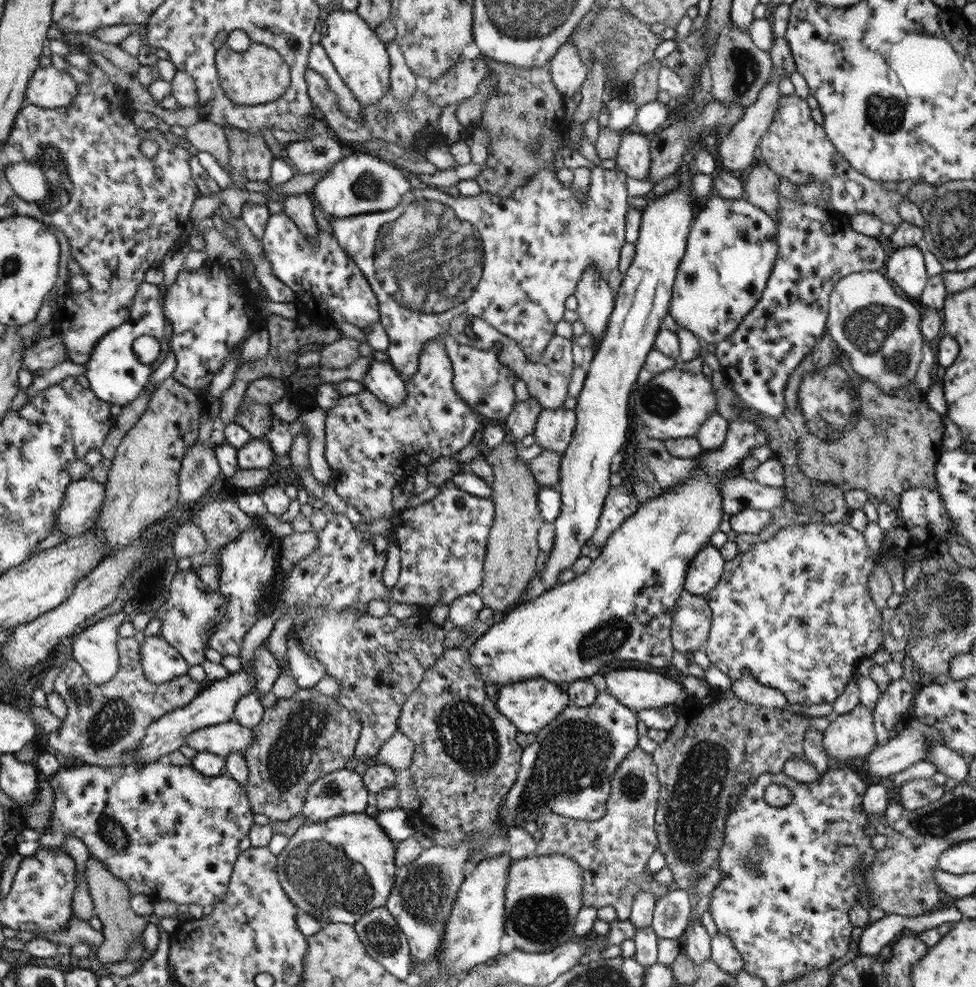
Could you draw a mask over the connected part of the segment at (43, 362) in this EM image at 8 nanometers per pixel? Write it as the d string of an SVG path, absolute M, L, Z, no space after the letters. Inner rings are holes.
M56 334L39 339L34 345L29 343L24 347L24 368L31 373L33 371L43 373L50 367L55 367L59 362L66 360L68 360L66 348Z

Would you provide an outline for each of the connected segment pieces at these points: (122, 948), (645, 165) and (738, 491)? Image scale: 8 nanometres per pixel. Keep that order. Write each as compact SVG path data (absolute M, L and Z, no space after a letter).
M88 857L85 862L85 875L90 889L92 901L94 901L94 915L97 916L104 928L104 943L97 947L94 957L102 964L125 961L126 948L135 946L134 940L138 935L143 935L144 929L149 924L149 917L137 916L130 907L133 893L127 882L116 877L110 869L106 868L104 861L96 857Z
M625 131L621 136L617 168L636 180L647 180L650 172L649 136L640 132Z
M744 477L721 479L722 509L730 515L746 508L772 511L786 500L782 487L770 487Z

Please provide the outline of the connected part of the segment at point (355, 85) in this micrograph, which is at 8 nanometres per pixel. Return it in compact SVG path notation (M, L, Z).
M335 5L327 11L318 32L321 33L319 44L361 106L380 102L380 98L391 88L389 55L386 46L368 22L357 10L348 12Z

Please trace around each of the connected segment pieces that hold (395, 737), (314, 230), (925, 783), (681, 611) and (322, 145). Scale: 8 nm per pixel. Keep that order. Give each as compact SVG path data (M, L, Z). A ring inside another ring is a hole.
M398 728L380 747L375 758L378 763L389 764L396 771L406 769L412 764L414 751L415 744L412 739Z
M307 195L301 196L285 196L282 201L286 216L291 217L295 221L296 226L300 228L300 232L312 240L318 236L318 224L316 216L314 216L314 204Z
M918 778L900 786L900 803L904 809L916 810L940 800L944 793L943 786L937 785L931 778Z
M684 588L676 599L671 639L678 652L691 654L703 648L709 637L712 611L705 595L694 595Z
M329 134L314 136L312 140L286 143L282 147L296 166L297 174L310 174L329 168L343 157L336 137Z

